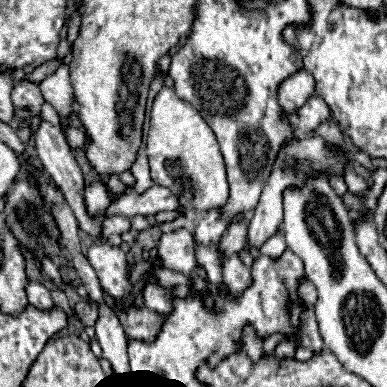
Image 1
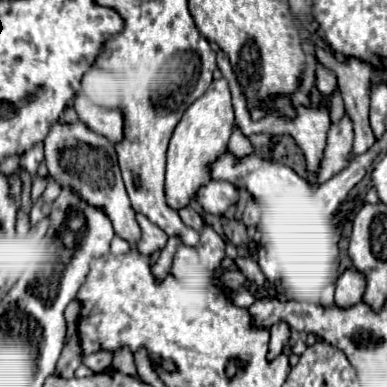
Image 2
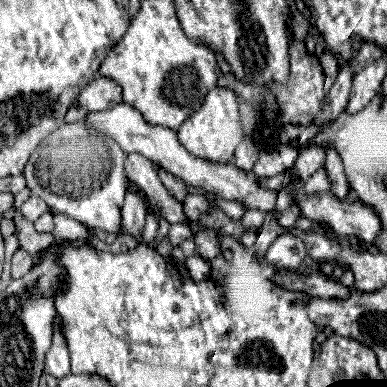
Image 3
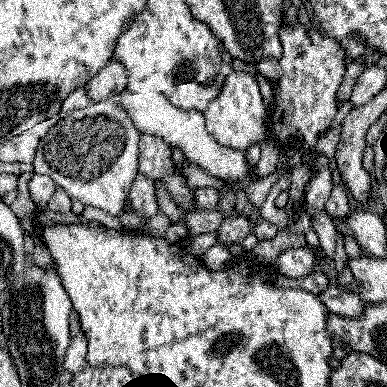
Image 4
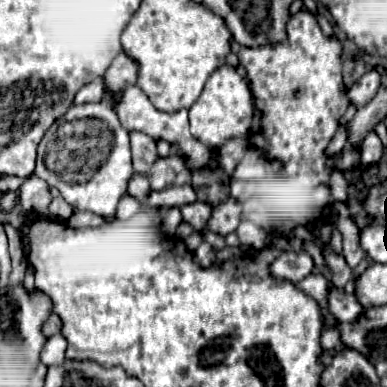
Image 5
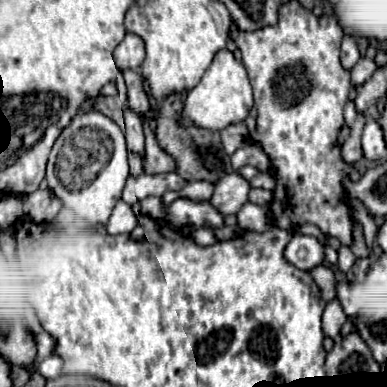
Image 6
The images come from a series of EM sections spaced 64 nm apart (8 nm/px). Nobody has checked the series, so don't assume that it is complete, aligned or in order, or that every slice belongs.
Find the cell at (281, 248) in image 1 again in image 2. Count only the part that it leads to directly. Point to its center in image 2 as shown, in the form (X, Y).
(120, 247)

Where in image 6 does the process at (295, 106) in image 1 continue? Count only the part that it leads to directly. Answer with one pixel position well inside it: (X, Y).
(130, 54)

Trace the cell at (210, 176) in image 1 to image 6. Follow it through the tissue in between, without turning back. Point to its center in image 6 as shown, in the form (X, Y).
(225, 98)

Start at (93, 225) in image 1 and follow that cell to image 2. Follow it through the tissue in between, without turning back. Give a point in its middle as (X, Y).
(338, 154)

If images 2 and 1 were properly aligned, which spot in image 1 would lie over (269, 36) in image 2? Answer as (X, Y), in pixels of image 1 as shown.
(106, 41)

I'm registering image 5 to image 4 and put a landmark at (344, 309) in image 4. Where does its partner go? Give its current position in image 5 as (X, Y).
(331, 309)

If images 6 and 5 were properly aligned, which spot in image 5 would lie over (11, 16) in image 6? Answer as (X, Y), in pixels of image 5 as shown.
(3, 6)

